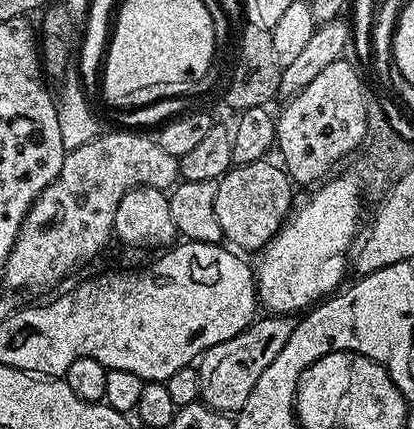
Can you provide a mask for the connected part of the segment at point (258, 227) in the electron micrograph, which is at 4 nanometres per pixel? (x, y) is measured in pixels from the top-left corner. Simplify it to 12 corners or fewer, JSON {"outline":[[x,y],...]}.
{"outline":[[266,158],[217,181],[221,235],[263,249],[295,204],[295,185]]}

